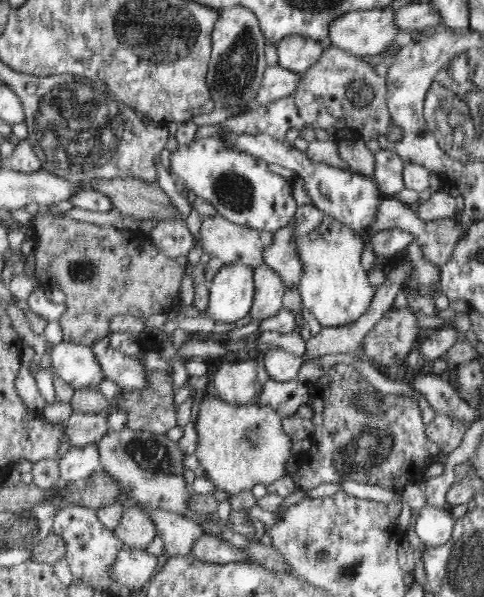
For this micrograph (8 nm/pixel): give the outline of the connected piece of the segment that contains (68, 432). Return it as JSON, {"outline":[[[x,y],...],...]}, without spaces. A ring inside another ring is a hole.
{"outline":[[[100,410],[92,411],[74,411],[70,416],[67,425],[64,426],[64,434],[66,444],[69,448],[77,448],[77,446],[89,445],[97,442],[103,435],[106,435],[107,417],[109,411]]]}

